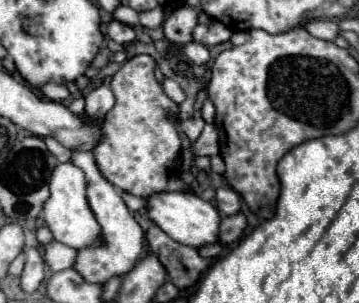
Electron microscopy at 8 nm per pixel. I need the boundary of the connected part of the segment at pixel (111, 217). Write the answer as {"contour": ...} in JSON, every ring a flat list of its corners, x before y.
{"contour":[[76,151,72,155,72,163,78,165,86,173,86,181,88,181,88,203,90,203,90,209,92,209,98,225,100,225,100,237,102,237,102,245,98,245,94,249,78,249,78,255,74,259,72,269,78,269,78,273,82,273,82,277,86,277,86,281,104,285,112,277,126,275,136,265,136,261,138,261,138,257,142,253,142,245,144,245,144,231,136,223,136,219,132,217,132,213,128,211,128,207,124,205,124,201,118,195,116,187,110,185,100,175,92,151,84,151,84,153]]}

